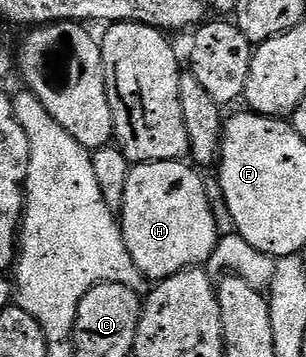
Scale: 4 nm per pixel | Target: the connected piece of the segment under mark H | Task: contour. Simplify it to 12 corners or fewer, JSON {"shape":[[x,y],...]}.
{"shape":[[185,160],[130,170],[120,210],[151,282],[218,245],[206,185]]}

